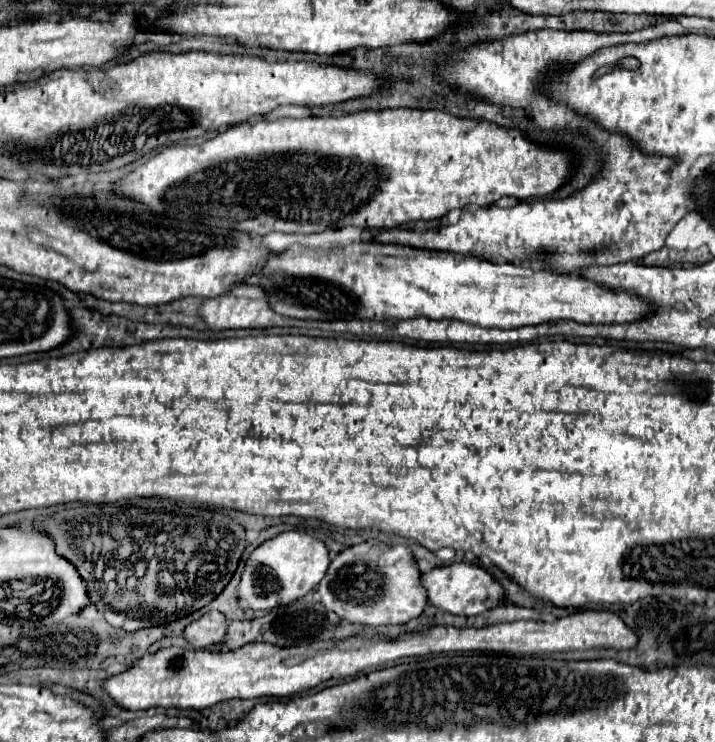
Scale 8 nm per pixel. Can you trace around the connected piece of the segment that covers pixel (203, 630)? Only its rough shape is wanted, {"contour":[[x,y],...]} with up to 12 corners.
{"contour":[[208,612],[184,628],[200,650],[222,642],[226,616]]}

